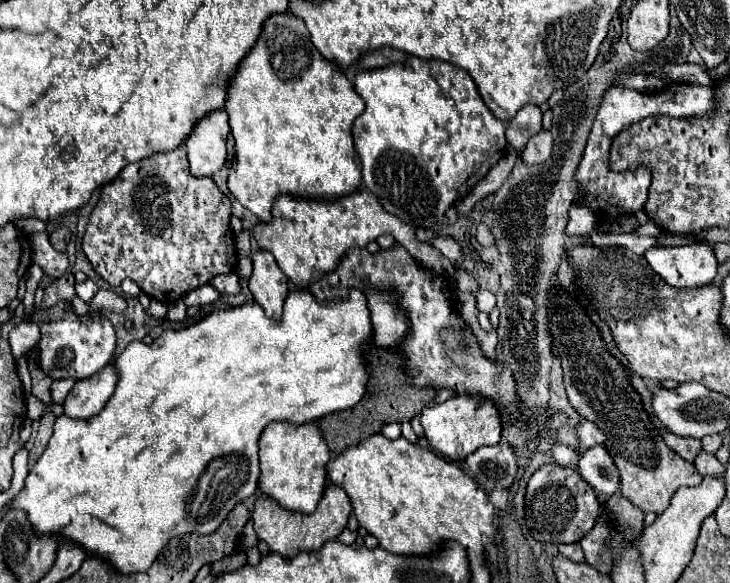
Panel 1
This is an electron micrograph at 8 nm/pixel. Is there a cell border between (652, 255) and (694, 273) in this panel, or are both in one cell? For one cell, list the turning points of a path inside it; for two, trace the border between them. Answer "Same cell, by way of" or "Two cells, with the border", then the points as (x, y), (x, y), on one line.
Same cell, by way of (678, 253)

